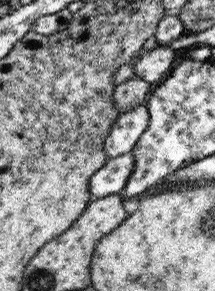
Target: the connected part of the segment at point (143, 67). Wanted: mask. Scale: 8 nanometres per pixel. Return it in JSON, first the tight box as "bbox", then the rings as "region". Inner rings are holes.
{"bbox":[133,46,180,83],"region":[[[166,46],[154,48],[134,61],[133,73],[148,83],[164,81],[170,77],[180,53]]]}

